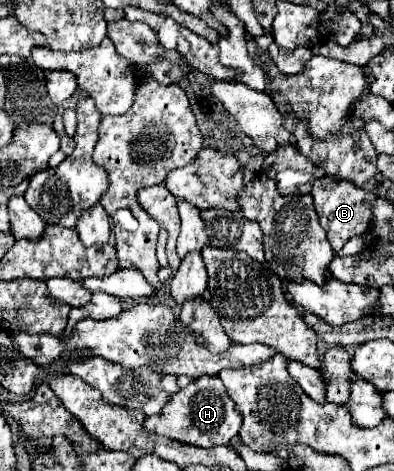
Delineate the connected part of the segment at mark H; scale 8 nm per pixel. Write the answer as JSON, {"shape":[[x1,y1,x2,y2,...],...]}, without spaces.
{"shape":[[202,375,202,379,192,379,188,387,174,393,168,401,168,407,164,407,160,415,146,417,144,427,150,433,158,433,186,445,214,447,214,445,228,445,238,435,242,419,240,413,236,411,236,405,232,405,226,387,220,383,220,377]]}

